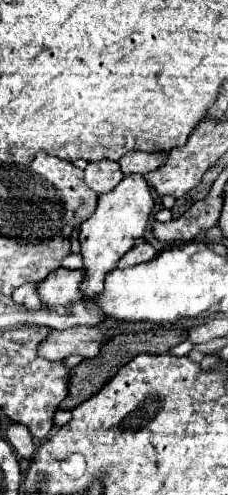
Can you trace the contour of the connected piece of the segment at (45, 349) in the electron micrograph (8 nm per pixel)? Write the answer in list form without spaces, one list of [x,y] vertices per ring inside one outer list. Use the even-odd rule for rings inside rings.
[[[76,326],[66,330],[52,330],[50,340],[42,342],[40,354],[46,360],[64,360],[70,354],[94,358],[106,344],[106,336],[98,326]]]

